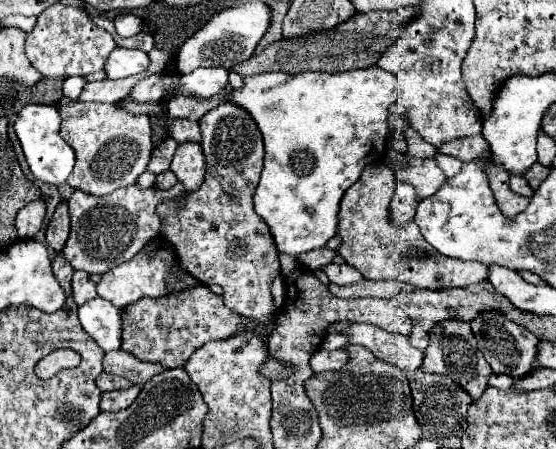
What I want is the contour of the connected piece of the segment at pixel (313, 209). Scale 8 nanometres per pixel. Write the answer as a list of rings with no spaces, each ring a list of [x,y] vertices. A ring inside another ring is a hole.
[[[377,66],[345,74],[305,72],[289,76],[267,72],[245,78],[245,86],[241,90],[233,90],[229,100],[249,110],[263,134],[264,164],[253,202],[255,212],[267,222],[277,250],[289,256],[299,256],[315,248],[325,248],[325,244],[337,234],[339,202],[345,190],[355,184],[363,168],[373,162],[375,152],[387,150],[389,106],[397,102],[399,94],[393,74]]]

